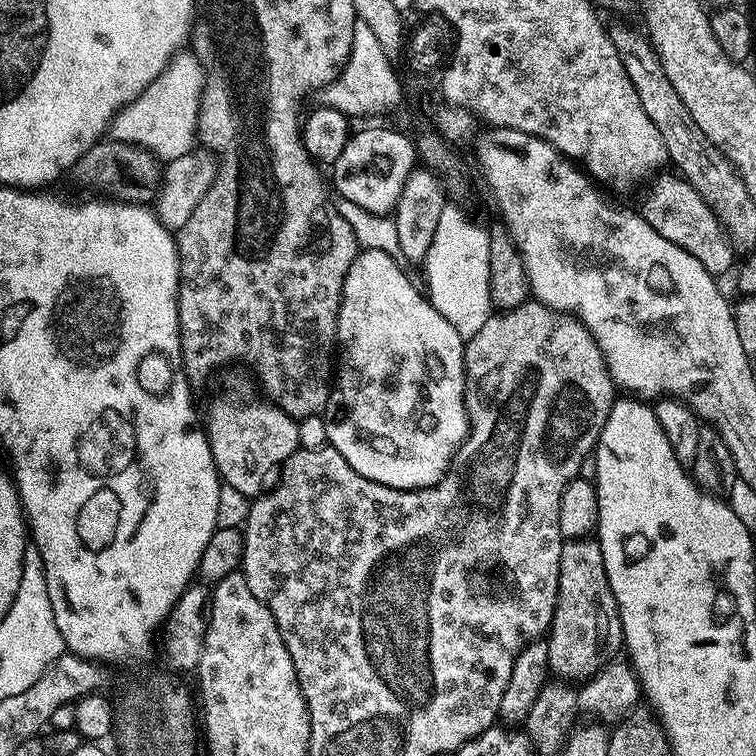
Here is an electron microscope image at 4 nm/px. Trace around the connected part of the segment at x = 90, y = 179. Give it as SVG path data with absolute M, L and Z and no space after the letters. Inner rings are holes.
M110 138L97 141L75 163L70 177L82 188L108 194L117 203L147 203L158 186L159 171L155 157L136 145L114 141Z

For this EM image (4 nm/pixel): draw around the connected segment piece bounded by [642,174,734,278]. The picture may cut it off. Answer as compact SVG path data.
M676 174L664 175L659 175L655 179L651 185L652 193L644 200L642 215L646 222L650 222L650 226L654 226L654 230L658 230L658 234L662 234L662 238L672 243L674 248L686 250L689 256L694 257L696 263L701 264L714 278L720 278L723 272L731 273L734 251L724 228L711 212L710 206L685 179Z

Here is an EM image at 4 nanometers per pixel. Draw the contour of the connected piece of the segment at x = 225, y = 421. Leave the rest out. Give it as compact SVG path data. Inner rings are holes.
M224 392L209 408L208 424L206 420L216 475L249 498L269 492L280 481L280 467L300 447L299 423L276 404L260 400L252 400L248 392Z

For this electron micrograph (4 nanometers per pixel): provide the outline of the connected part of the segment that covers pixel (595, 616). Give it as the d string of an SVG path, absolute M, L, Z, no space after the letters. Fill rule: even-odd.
M565 539L558 570L556 609L546 639L551 675L564 682L591 680L610 663L612 652L621 651L622 622L614 602L614 590L610 590L610 578L606 578L604 555L595 539Z

